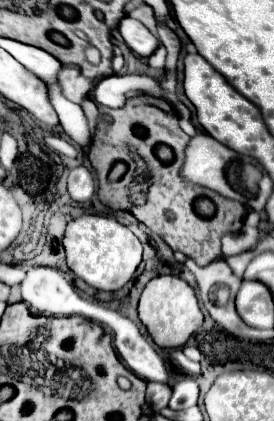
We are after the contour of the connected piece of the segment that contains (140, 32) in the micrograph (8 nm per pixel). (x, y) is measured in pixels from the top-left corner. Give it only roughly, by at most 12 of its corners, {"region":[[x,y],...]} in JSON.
{"region":[[120,20],[120,36],[136,56],[148,58],[156,36],[138,20]]}

